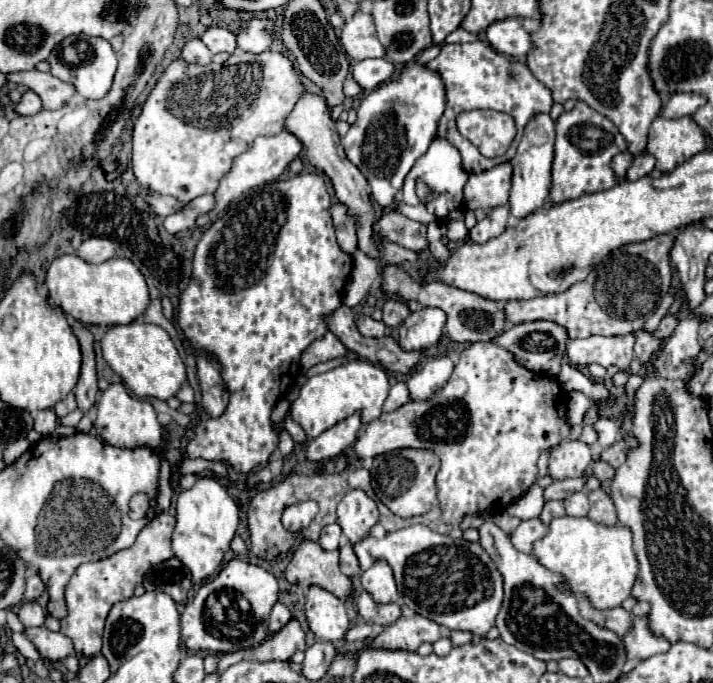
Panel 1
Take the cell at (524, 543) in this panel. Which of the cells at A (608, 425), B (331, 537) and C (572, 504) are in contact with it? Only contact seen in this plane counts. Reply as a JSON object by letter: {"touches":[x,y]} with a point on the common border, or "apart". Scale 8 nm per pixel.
{"A":"apart","B":"apart","C":"apart"}

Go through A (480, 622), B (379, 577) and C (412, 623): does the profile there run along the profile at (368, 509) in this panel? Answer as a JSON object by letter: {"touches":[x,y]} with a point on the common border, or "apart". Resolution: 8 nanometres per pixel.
{"A":{"touches":[360,539]},"B":"apart","C":"apart"}

